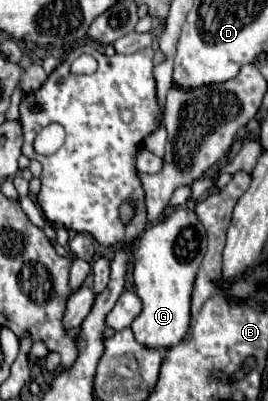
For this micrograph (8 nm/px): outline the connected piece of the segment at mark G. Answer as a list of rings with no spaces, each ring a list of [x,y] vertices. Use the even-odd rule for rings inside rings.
[[[175,209],[167,221],[147,225],[135,245],[133,279],[137,295],[143,301],[143,311],[131,323],[131,331],[147,349],[175,347],[189,329],[191,293],[195,275],[207,251],[207,235],[193,209]]]

